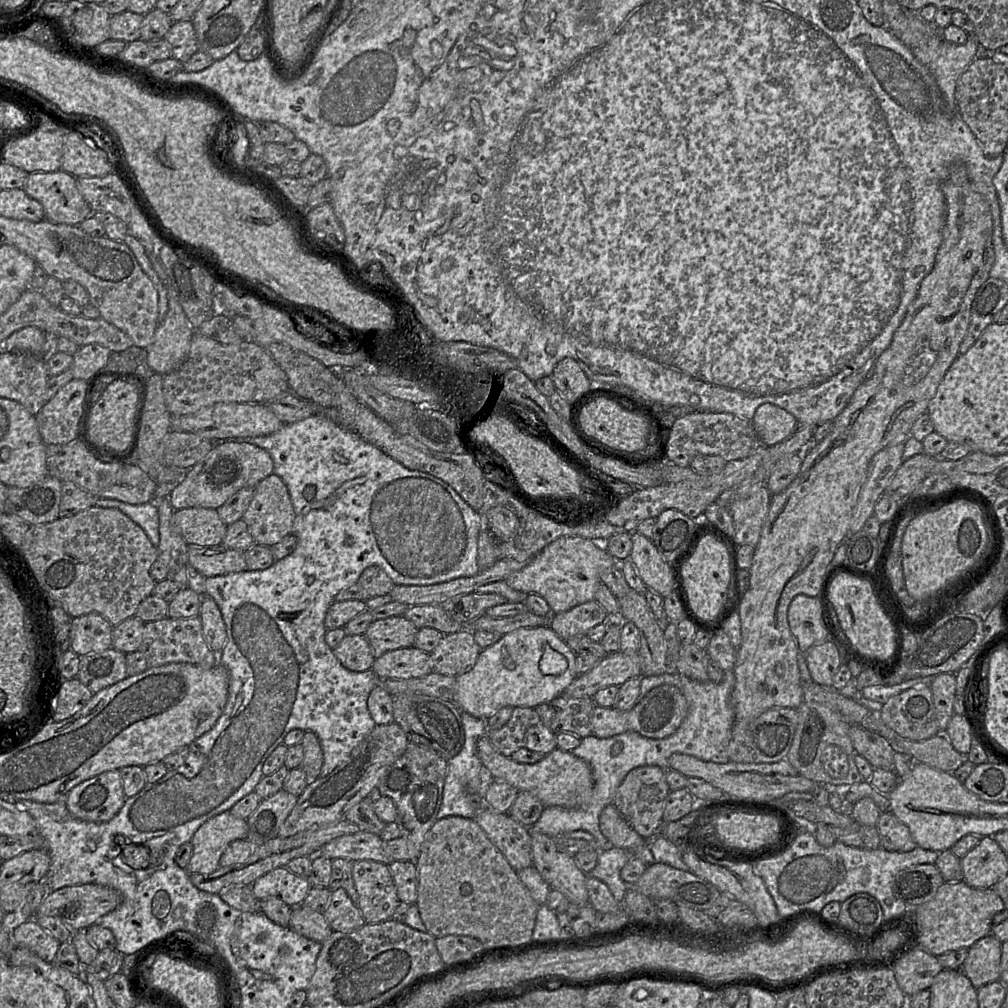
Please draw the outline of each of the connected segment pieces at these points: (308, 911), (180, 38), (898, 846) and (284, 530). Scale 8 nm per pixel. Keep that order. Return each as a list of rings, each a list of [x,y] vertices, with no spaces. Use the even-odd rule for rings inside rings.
[[[302,905],[292,908],[288,927],[319,943],[324,942],[333,931],[323,913]]]
[[[191,20],[173,22],[164,39],[171,46],[171,58],[184,63],[198,50],[198,42]]]
[[[890,810],[882,811],[876,824],[880,847],[888,851],[908,852],[917,847],[909,828]]]
[[[272,473],[259,482],[242,519],[245,521],[255,544],[271,547],[292,534],[295,512],[287,486],[279,476]]]

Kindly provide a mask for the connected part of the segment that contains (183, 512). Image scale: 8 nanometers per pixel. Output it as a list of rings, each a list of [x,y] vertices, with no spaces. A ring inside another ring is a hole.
[[[185,508],[175,510],[173,521],[189,545],[221,545],[227,526],[219,517],[217,509]]]

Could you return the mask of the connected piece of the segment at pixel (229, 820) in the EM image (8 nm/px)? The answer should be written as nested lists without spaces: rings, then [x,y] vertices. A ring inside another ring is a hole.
[[[230,811],[207,820],[197,829],[190,841],[192,857],[186,871],[189,874],[214,872],[220,867],[220,858],[229,844],[235,840],[247,839],[248,832],[247,821],[235,817]]]

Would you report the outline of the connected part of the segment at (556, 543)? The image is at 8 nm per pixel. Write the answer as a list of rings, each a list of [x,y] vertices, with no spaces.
[[[563,536],[547,544],[521,570],[510,574],[505,582],[523,594],[540,595],[551,613],[557,614],[593,600],[600,573],[615,562],[602,543],[580,536]]]

